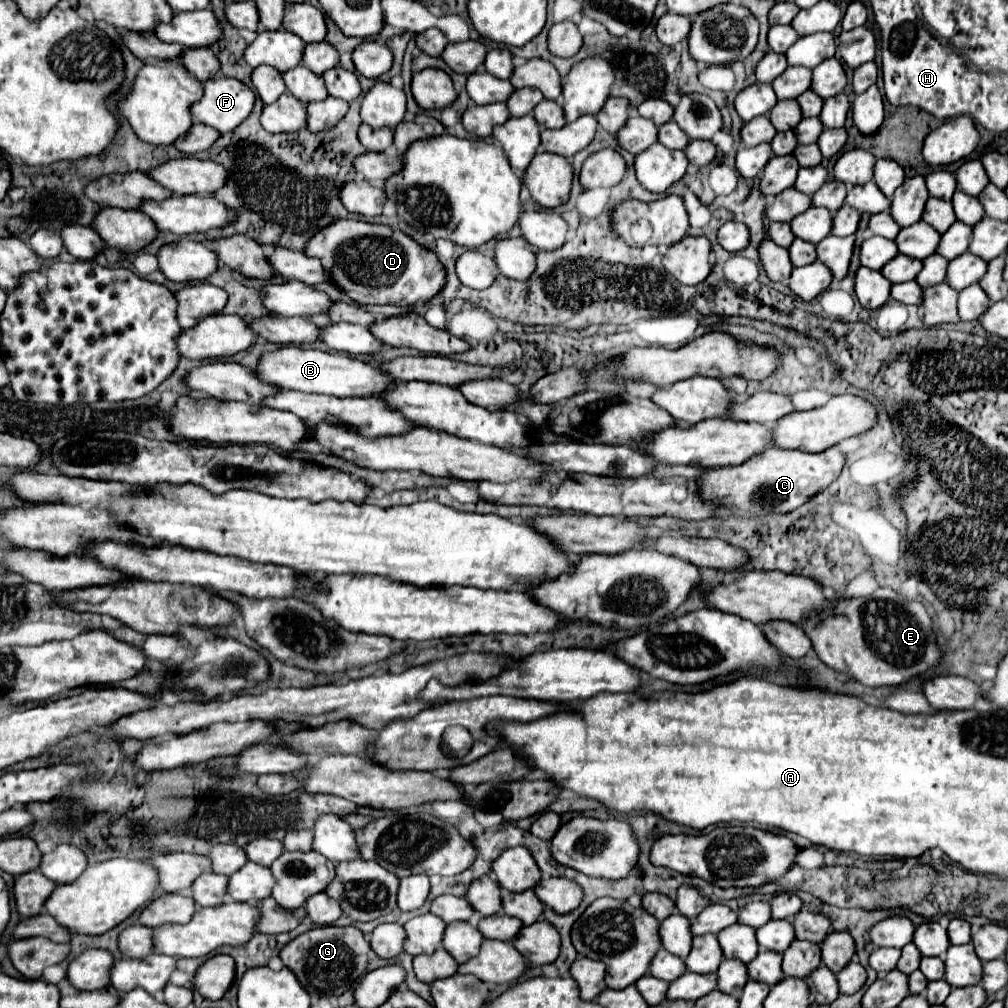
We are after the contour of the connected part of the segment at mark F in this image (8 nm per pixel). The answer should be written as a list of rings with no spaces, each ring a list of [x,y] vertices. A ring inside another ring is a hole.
[[[215,76],[205,82],[203,90],[203,98],[191,104],[191,116],[195,122],[213,126],[217,132],[233,130],[253,110],[253,90],[235,78]]]

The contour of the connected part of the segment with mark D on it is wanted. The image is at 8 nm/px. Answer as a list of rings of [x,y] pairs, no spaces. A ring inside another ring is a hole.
[[[353,218],[335,220],[333,224],[319,228],[307,240],[303,252],[319,258],[331,282],[361,306],[413,306],[417,302],[429,302],[445,284],[445,268],[431,250],[425,246],[419,248],[413,238],[383,224]]]

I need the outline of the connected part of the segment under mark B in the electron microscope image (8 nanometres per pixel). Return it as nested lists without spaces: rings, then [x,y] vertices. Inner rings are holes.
[[[283,346],[273,352],[263,352],[253,370],[255,370],[255,376],[261,378],[261,382],[273,384],[277,388],[329,394],[337,398],[375,396],[383,392],[389,386],[389,382],[393,382],[391,376],[383,374],[379,368],[367,362],[361,362],[343,354],[329,354],[323,350],[303,350],[299,346]]]

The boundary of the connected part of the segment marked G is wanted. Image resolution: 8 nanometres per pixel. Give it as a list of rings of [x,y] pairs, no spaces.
[[[321,926],[291,940],[279,952],[279,958],[297,976],[297,980],[311,994],[311,998],[323,998],[329,994],[339,996],[359,982],[367,968],[369,950],[369,942],[355,926]]]

